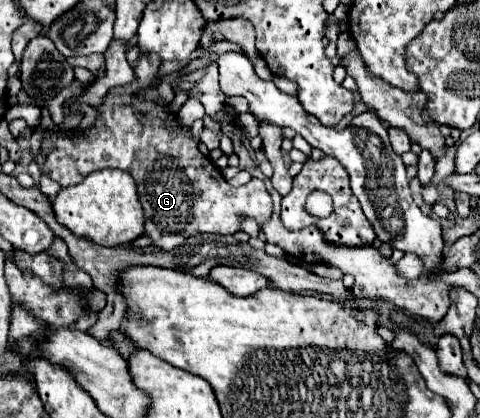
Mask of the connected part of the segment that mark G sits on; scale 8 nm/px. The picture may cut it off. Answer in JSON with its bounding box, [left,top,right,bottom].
[43,57,273,251]

